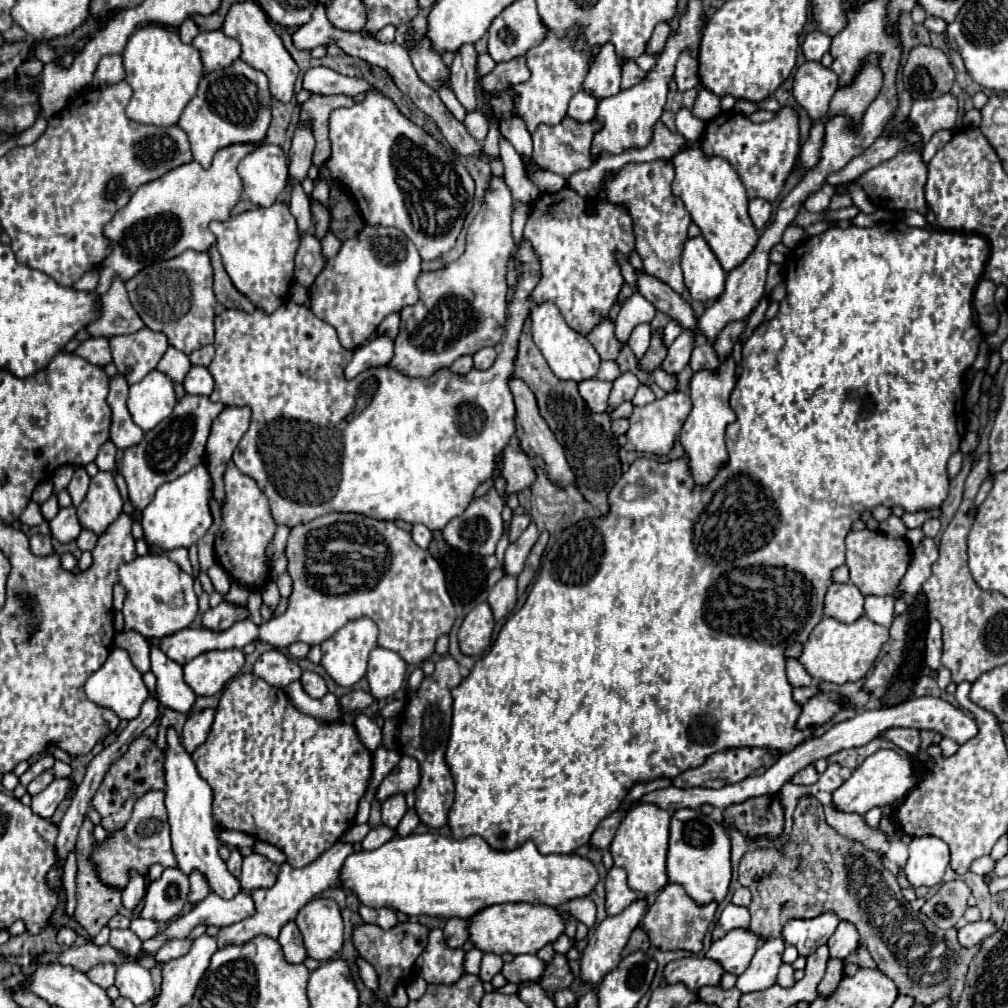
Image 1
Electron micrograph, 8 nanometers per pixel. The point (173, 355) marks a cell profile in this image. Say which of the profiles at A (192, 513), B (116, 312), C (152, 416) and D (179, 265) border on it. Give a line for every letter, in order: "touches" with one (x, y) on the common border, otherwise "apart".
A: apart
B: apart
C: touches (166, 374)
D: touches (179, 349)

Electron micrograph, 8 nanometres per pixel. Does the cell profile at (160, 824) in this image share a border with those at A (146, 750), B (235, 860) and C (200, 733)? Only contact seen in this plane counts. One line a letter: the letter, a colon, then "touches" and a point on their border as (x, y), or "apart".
A: touches (133, 805)
B: apart
C: apart

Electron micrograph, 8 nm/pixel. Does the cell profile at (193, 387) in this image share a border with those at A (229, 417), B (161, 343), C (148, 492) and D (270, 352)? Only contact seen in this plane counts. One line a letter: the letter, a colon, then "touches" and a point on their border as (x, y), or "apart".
A: apart
B: apart
C: touches (197, 394)
D: touches (213, 379)

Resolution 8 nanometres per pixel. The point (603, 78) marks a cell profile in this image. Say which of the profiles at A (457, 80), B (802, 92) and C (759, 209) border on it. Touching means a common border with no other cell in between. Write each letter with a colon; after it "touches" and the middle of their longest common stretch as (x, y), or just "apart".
A: apart
B: apart
C: apart

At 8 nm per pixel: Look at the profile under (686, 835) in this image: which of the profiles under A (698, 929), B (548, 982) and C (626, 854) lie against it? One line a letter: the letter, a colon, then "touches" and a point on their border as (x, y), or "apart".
A: touches (691, 897)
B: apart
C: touches (667, 849)

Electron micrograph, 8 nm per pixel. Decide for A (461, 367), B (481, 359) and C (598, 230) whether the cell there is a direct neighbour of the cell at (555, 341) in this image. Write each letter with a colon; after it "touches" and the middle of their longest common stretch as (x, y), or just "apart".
A: apart
B: apart
C: touches (562, 316)

